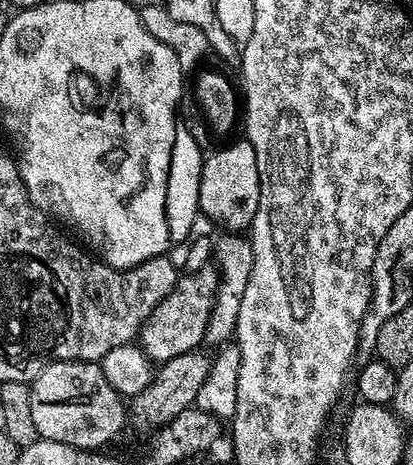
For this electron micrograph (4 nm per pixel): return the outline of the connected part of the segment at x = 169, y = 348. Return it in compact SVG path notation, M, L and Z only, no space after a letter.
M208 263L197 272L189 272L177 279L174 290L146 318L140 327L138 337L139 347L144 349L148 359L153 362L163 362L178 354L195 352L205 343L204 334L210 322L210 314L214 306L214 298L218 290L220 273L215 263Z

